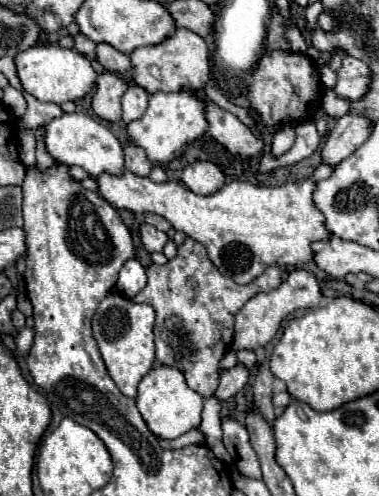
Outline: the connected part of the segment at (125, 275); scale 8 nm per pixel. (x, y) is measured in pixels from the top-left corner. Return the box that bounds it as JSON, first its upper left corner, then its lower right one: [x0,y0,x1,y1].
[117,259,147,299]

